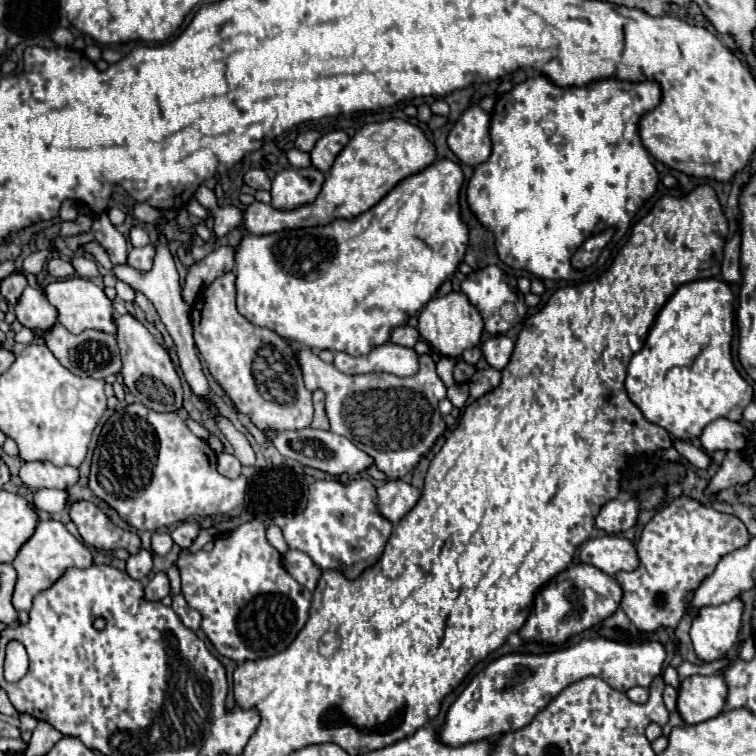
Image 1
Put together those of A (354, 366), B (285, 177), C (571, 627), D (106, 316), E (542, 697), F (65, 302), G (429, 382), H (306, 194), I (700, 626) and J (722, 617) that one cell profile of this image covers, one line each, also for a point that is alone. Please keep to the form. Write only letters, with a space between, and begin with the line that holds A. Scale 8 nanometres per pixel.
A
B H
C
D F
E
G
I J

